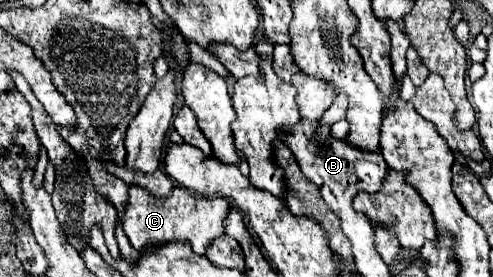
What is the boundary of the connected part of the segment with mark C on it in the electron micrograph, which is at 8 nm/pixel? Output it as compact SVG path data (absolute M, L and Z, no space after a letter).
M129 186L129 200L125 204L125 216L121 218L123 230L131 240L135 250L143 250L149 242L163 244L171 240L189 240L193 252L205 254L211 240L225 234L225 216L229 210L229 202L219 196L195 196L187 188L173 186L173 192L165 200L153 200L145 188Z

